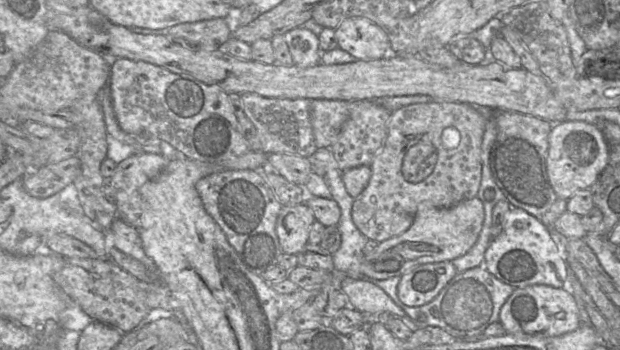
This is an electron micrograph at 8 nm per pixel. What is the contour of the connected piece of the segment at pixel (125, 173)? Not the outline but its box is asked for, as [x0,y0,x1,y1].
[106,153,171,228]

